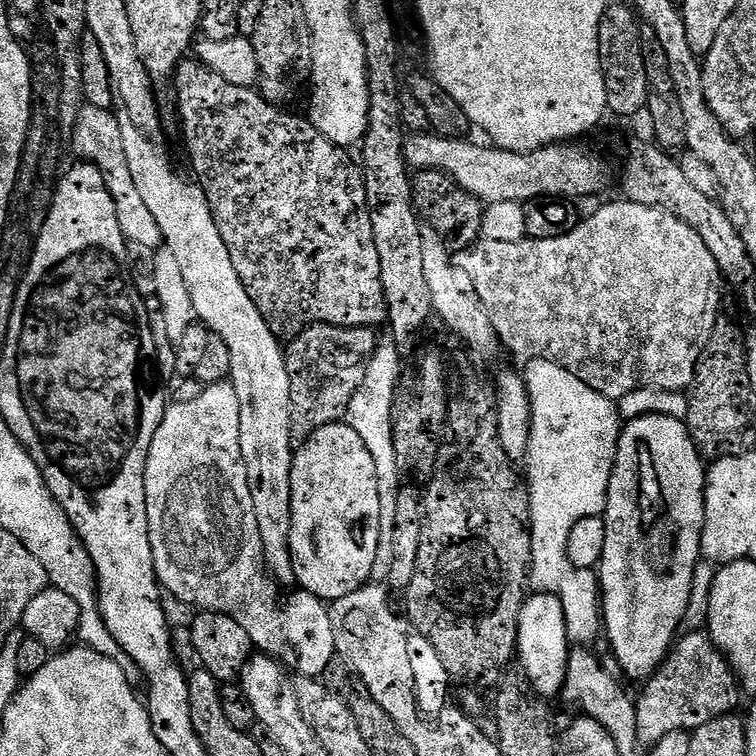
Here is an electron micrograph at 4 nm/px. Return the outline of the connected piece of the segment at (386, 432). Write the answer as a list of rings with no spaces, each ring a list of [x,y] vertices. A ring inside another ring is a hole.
[[[386,334],[381,340],[379,337],[368,364],[370,369],[365,373],[360,388],[355,389],[347,401],[344,418],[362,442],[366,443],[366,450],[370,451],[375,469],[378,471],[380,488],[388,490],[398,487],[399,484],[401,487],[402,484],[401,463],[397,456],[393,427],[396,381],[402,374],[402,351],[393,335]]]

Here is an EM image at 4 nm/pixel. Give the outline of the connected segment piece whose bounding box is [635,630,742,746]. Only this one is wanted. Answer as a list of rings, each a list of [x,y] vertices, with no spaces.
[[[694,630],[688,635],[675,649],[676,669],[669,674],[664,688],[656,688],[635,701],[636,733],[645,745],[655,746],[668,732],[695,730],[738,710],[742,688],[724,653],[705,631]]]

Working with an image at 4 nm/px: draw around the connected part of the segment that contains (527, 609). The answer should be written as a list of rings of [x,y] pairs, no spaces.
[[[543,594],[529,595],[525,599],[523,610],[520,611],[518,664],[520,660],[521,666],[524,667],[523,675],[536,696],[549,698],[548,696],[561,695],[564,679],[568,674],[569,655],[570,639],[560,598]]]

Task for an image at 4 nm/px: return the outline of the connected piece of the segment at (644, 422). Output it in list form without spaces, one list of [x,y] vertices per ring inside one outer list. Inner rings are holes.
[[[642,416],[623,425],[618,451],[615,456],[615,467],[612,469],[612,477],[609,482],[608,509],[606,520],[666,520],[666,530],[676,530],[676,526],[682,526],[680,530],[692,530],[692,532],[704,532],[704,486],[706,483],[706,464],[702,459],[700,449],[697,448],[692,438],[691,431],[684,420],[676,420],[666,416]]]

